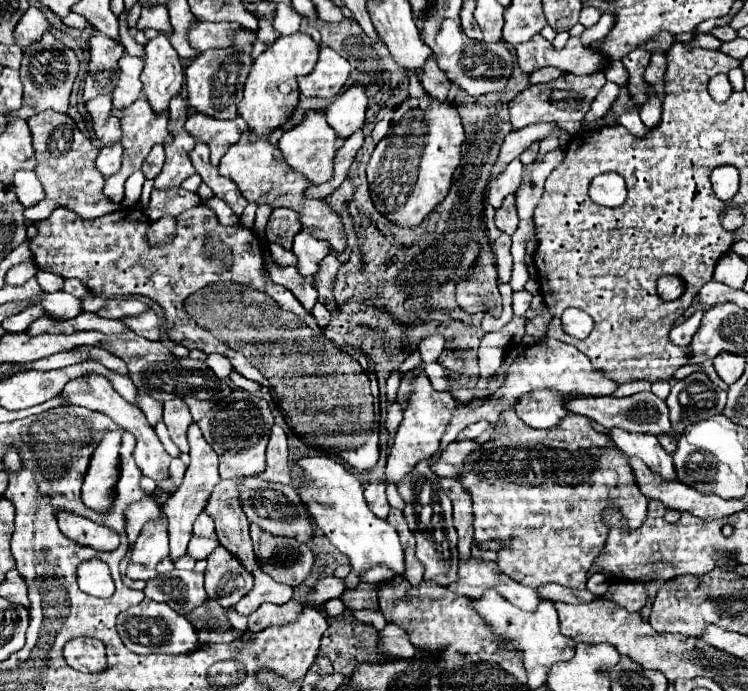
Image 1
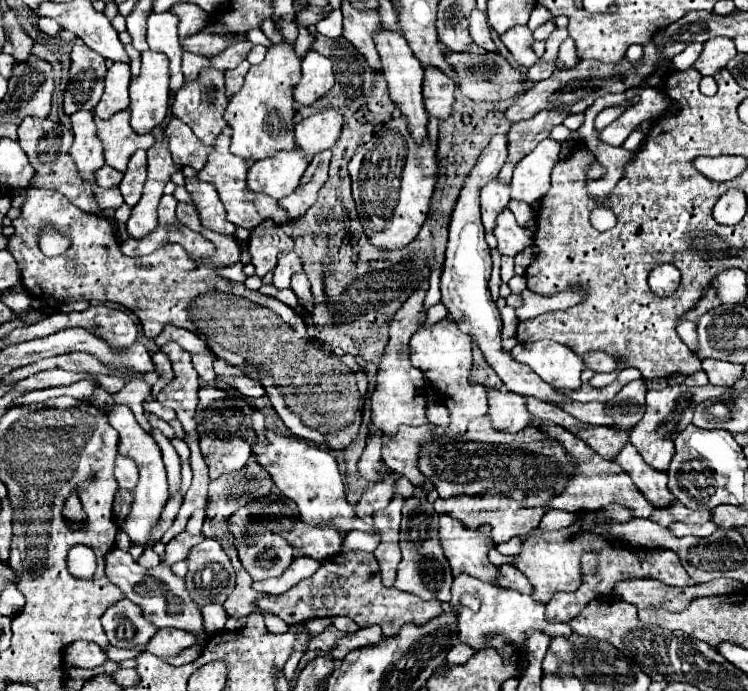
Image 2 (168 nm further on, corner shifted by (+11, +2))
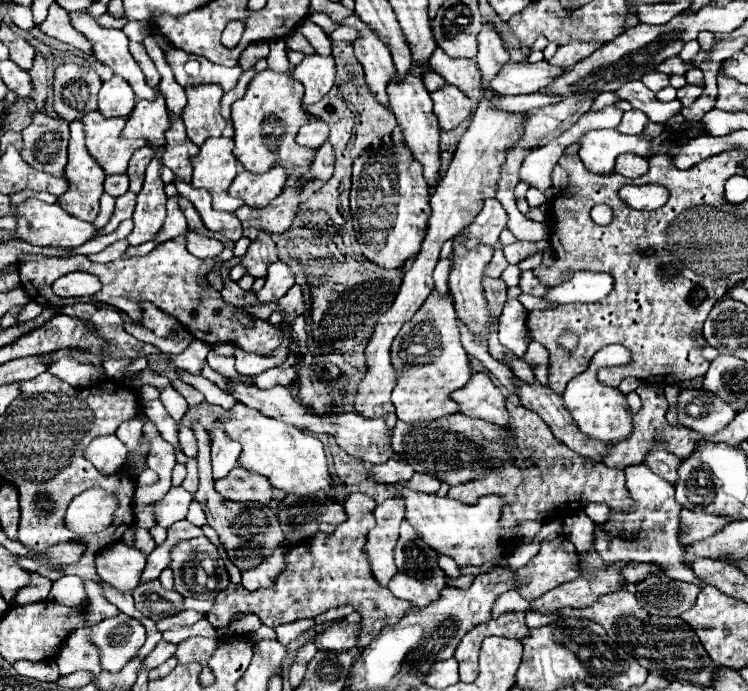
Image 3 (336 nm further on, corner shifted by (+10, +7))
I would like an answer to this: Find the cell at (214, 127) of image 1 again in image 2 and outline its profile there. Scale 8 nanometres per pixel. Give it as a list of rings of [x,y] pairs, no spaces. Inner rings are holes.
[[[172,117],[170,123],[164,129],[166,137],[170,139],[170,151],[172,157],[180,163],[180,165],[190,165],[196,171],[200,171],[206,163],[206,157],[212,153],[212,145],[204,145],[194,133],[192,129],[180,121],[178,117]]]

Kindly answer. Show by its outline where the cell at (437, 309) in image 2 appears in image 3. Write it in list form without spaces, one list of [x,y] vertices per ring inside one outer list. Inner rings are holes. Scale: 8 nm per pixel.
[[[441,258],[435,272],[433,272],[433,278],[435,278],[435,288],[439,290],[439,294],[447,296],[449,294],[449,286],[447,286],[447,276],[449,276],[449,268],[451,268],[451,258]]]

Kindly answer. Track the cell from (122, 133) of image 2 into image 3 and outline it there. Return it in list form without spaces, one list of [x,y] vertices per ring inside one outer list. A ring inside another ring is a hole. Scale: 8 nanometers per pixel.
[[[95,110],[85,114],[81,122],[85,130],[85,148],[107,174],[125,174],[133,152],[145,146],[145,140],[125,140],[119,136],[125,118],[105,118]]]

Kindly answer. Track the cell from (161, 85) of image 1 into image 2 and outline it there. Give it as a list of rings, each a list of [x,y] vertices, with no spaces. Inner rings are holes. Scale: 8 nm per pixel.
[[[158,51],[142,53],[142,71],[130,81],[130,113],[136,133],[152,131],[168,113],[170,71],[168,57]]]

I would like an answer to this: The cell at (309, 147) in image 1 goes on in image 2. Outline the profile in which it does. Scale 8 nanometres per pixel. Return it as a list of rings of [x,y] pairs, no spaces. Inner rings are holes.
[[[294,147],[292,151],[278,151],[250,167],[248,187],[256,193],[268,193],[274,199],[282,199],[298,187],[308,163],[310,161],[300,147]]]

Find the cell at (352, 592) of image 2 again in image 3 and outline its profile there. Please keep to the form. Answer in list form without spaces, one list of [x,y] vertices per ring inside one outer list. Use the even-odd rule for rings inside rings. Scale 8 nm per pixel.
[[[362,493],[351,494],[344,502],[347,511],[349,506],[349,520],[339,524],[333,534],[317,532],[309,540],[289,548],[285,554],[285,568],[275,578],[273,586],[259,588],[255,592],[245,590],[241,584],[229,584],[221,590],[215,598],[213,608],[207,612],[207,620],[213,628],[223,628],[233,622],[235,614],[255,614],[263,624],[269,628],[277,628],[287,622],[295,622],[299,618],[315,618],[329,608],[339,604],[351,604],[361,614],[361,632],[357,638],[357,648],[363,650],[373,636],[379,634],[383,626],[395,624],[405,612],[411,610],[407,600],[395,598],[389,588],[383,588],[375,582],[367,556],[361,550],[365,544],[367,532],[373,528],[373,511],[375,501]]]

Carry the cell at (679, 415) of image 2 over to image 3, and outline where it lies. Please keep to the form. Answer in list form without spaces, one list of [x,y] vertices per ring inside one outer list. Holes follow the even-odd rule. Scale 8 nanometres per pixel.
[[[657,444],[655,450],[647,456],[647,462],[645,462],[657,476],[665,478],[667,482],[675,484],[679,480],[679,474],[677,474],[677,468],[681,464],[681,460],[677,460],[673,454],[665,452],[663,450],[663,444]]]

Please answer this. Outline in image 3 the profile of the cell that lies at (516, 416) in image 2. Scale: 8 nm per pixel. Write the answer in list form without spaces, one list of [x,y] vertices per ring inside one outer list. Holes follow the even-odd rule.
[[[485,372],[471,374],[469,382],[449,394],[449,398],[459,406],[459,412],[471,418],[481,418],[485,422],[505,426],[509,422],[509,412],[505,410],[505,400],[499,388],[491,382]]]

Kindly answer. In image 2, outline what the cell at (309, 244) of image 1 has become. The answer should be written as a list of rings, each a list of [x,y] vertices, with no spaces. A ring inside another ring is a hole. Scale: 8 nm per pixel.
[[[288,251],[288,253],[280,253],[278,257],[278,265],[274,269],[274,285],[278,289],[284,289],[284,287],[290,287],[290,279],[294,273],[302,271],[302,261],[300,257],[294,253],[294,251]]]

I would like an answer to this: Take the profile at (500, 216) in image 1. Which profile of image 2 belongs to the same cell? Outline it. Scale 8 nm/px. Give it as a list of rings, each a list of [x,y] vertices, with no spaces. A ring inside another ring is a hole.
[[[504,209],[496,219],[494,235],[498,239],[498,251],[502,255],[514,257],[524,251],[528,245],[532,245],[532,233],[532,229],[522,229],[516,225],[516,219],[510,209]]]

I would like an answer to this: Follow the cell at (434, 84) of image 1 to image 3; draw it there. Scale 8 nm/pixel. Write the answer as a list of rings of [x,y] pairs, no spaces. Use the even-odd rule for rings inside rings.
[[[451,84],[443,90],[433,92],[431,100],[443,130],[455,130],[463,120],[467,120],[473,114],[473,102]]]

